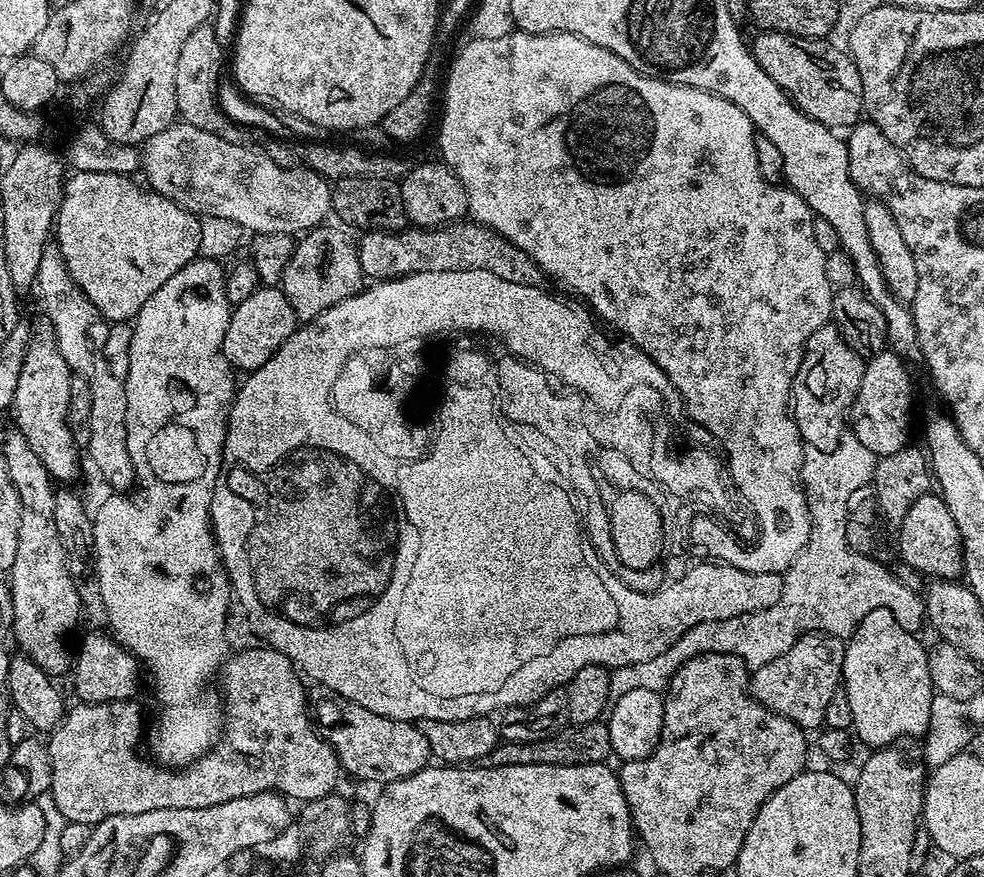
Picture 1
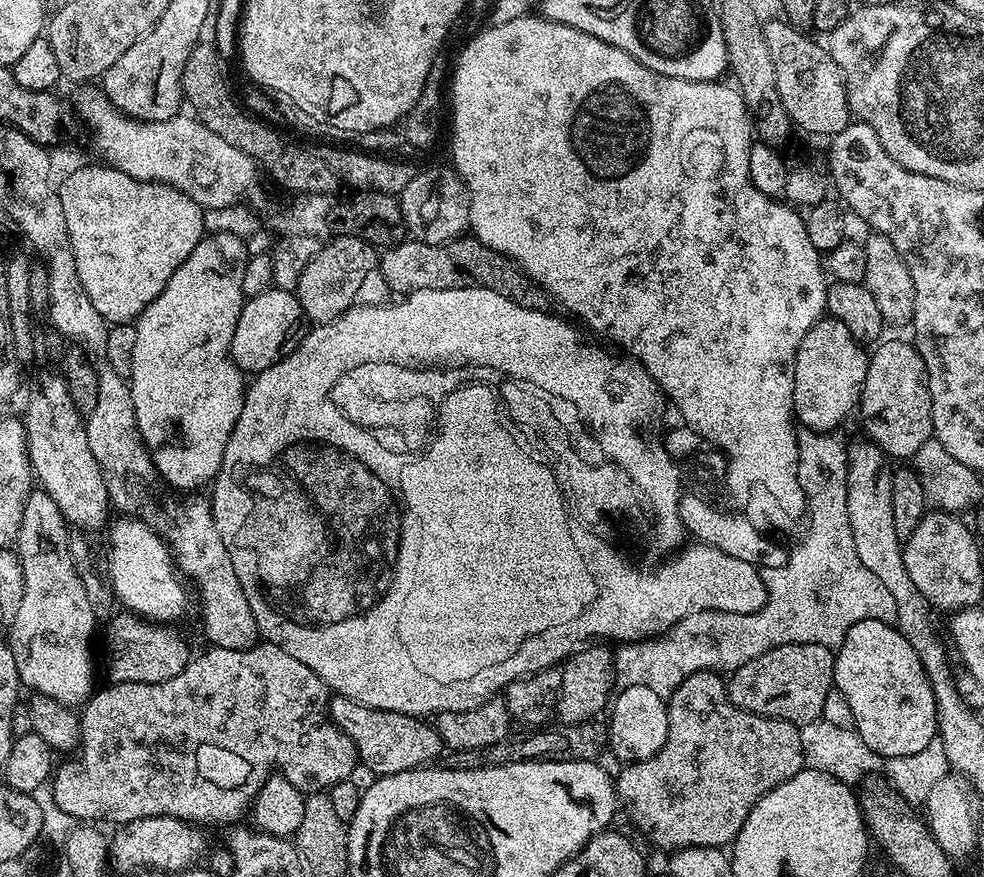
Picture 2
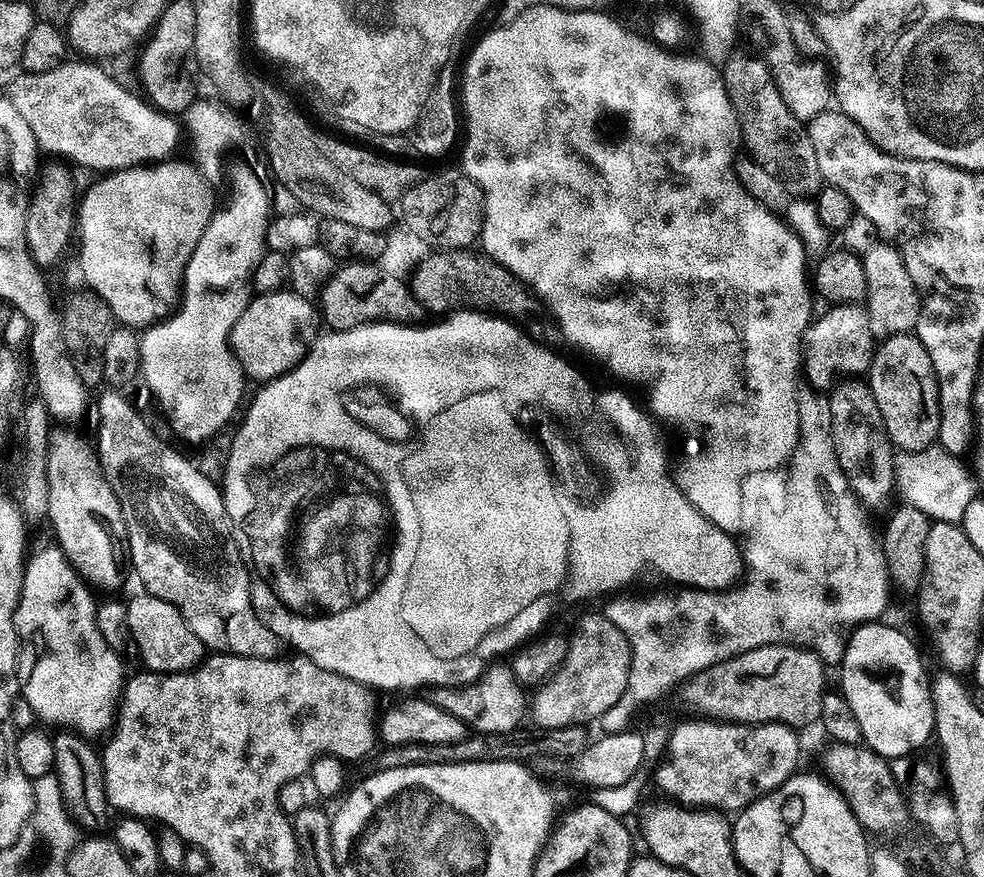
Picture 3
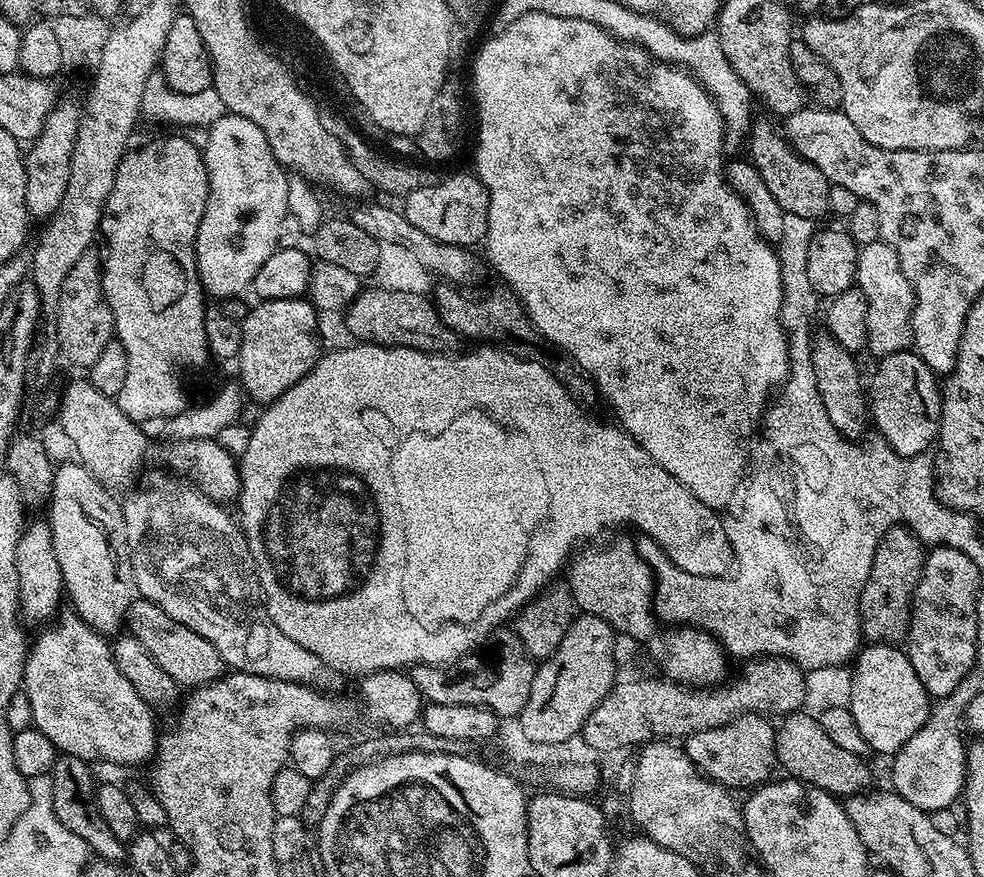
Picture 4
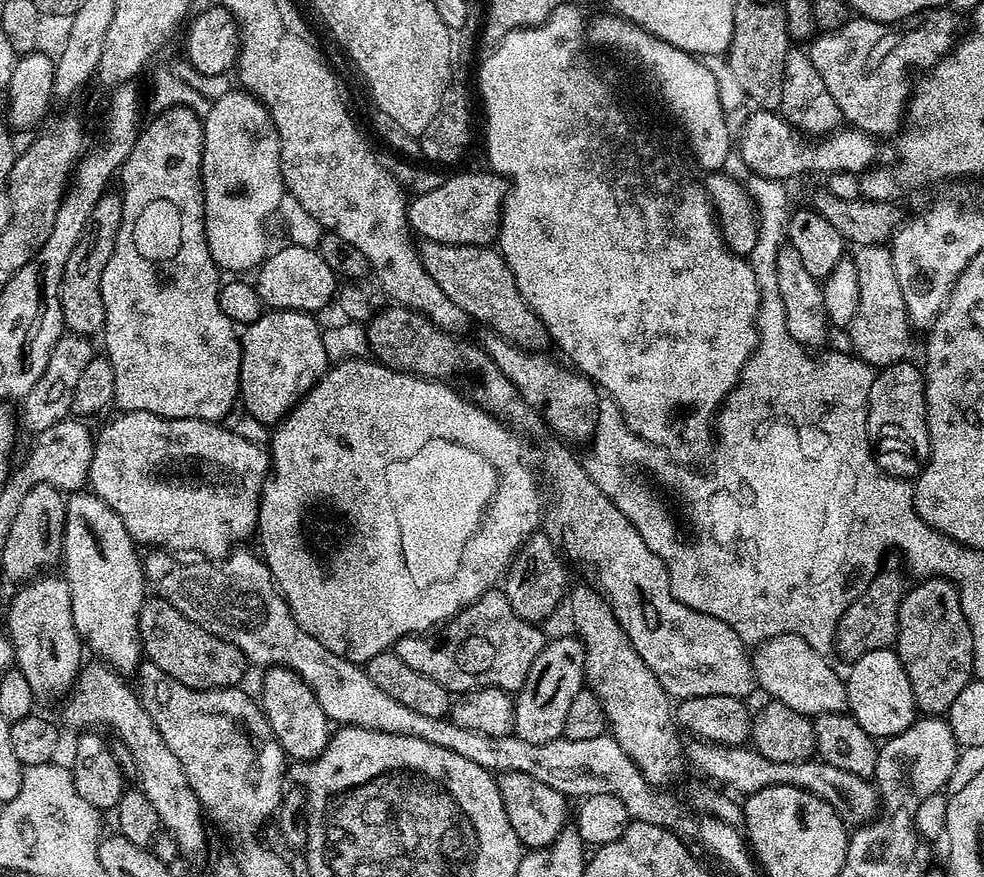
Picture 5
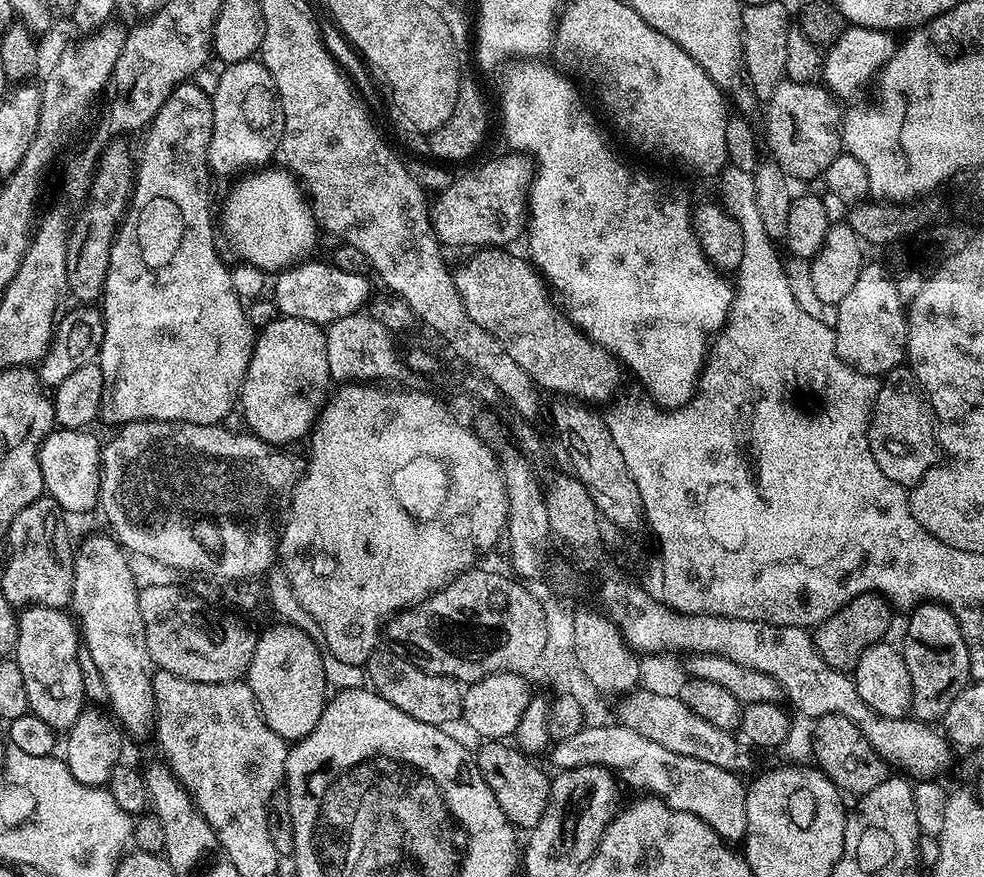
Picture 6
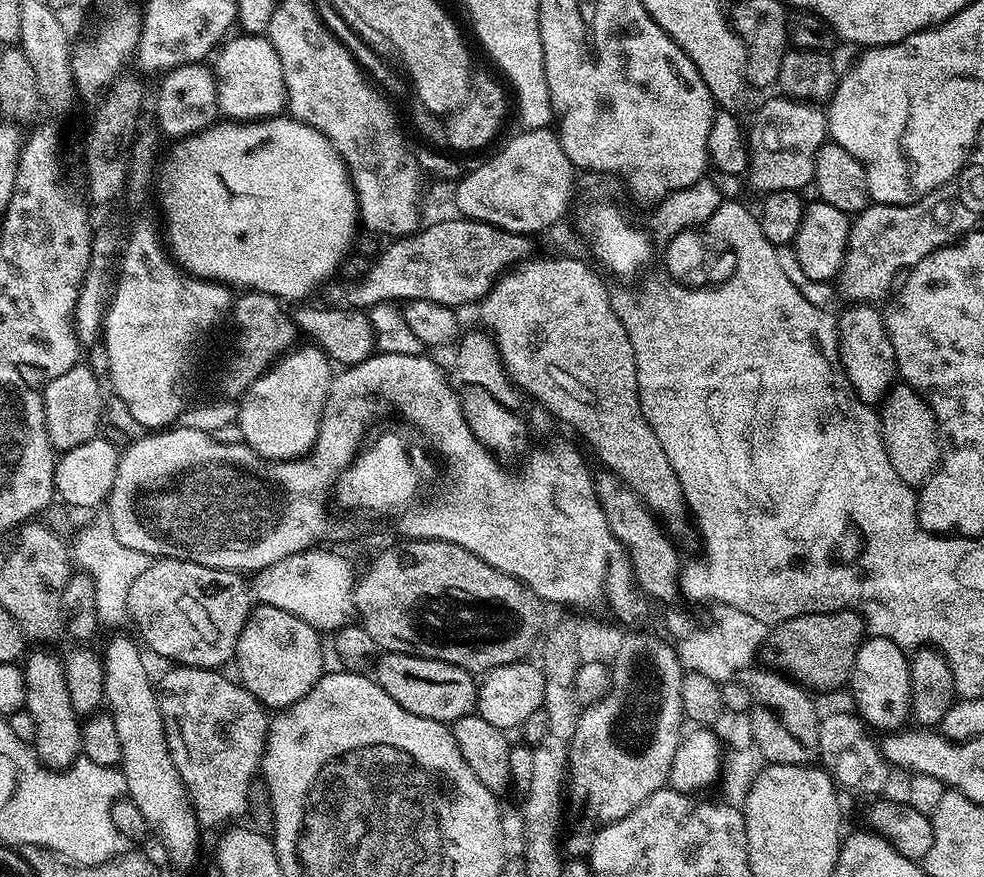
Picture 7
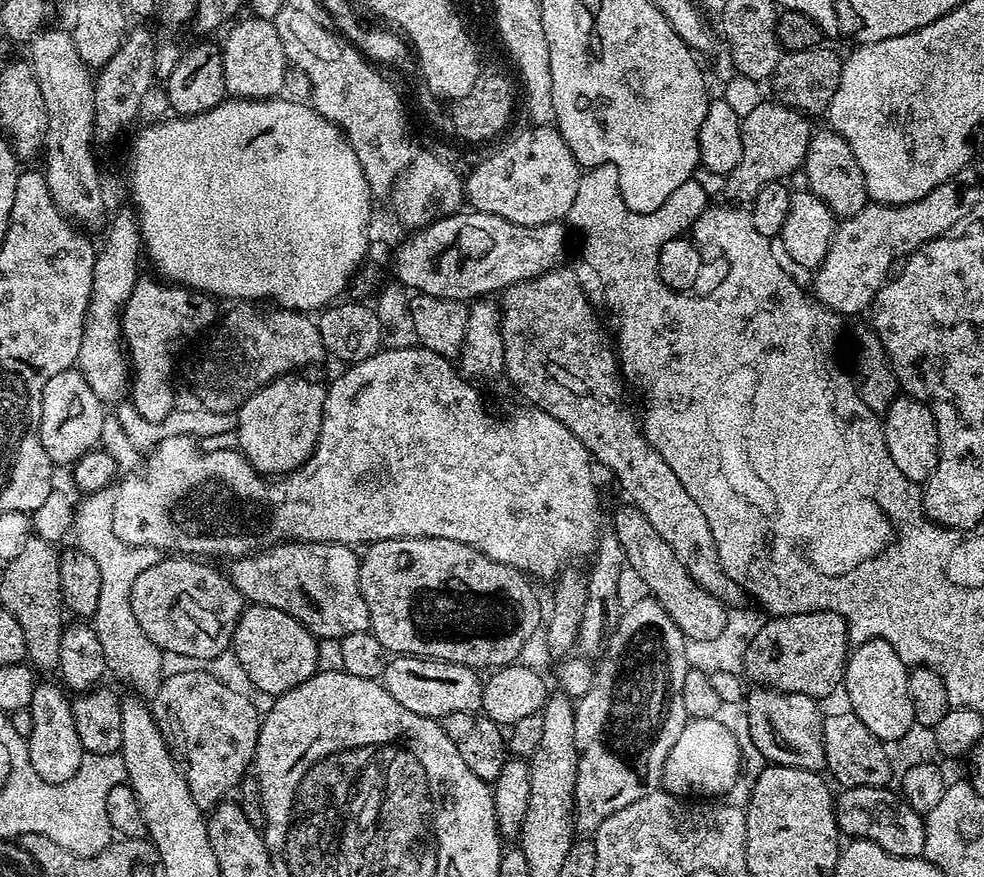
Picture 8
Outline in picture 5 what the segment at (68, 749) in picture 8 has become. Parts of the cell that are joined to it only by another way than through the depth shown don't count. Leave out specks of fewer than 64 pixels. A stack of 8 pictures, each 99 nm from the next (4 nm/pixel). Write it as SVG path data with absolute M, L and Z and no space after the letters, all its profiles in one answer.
M48 574L25 583L8 608L8 636L16 647L15 667L26 674L33 701L52 704L73 691L80 675L82 641L74 626L72 592L67 579Z

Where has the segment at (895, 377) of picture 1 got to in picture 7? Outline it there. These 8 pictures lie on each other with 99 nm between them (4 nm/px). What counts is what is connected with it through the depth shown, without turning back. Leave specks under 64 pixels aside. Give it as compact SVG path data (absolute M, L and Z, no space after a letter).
M897 382L884 395L878 415L880 437L884 440L890 466L894 466L894 474L898 474L902 482L922 486L936 471L942 459L940 429L936 426L932 407L909 384Z

